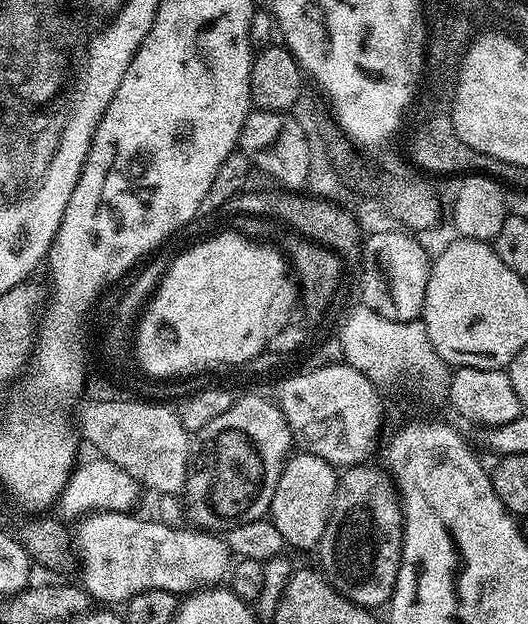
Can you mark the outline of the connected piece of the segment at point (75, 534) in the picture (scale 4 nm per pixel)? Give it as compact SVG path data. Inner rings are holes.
M92 512L89 516L83 516L77 521L78 525L72 528L72 548L76 553L76 564L82 567L81 587L85 588L89 594L91 601L98 602L103 600L106 606L122 606L127 600L130 600L136 593L144 590L168 590L173 592L175 596L182 598L192 592L197 592L199 588L209 588L218 586L229 577L232 567L232 553L225 539L221 535L215 534L209 530L195 528L193 526L185 526L186 528L173 528L170 524L161 524L158 520L141 520L140 517L134 516L130 512Z

